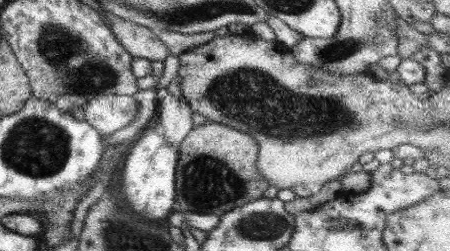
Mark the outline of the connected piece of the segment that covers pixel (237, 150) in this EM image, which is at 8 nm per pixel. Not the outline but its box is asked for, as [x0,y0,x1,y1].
[174,122,268,217]

